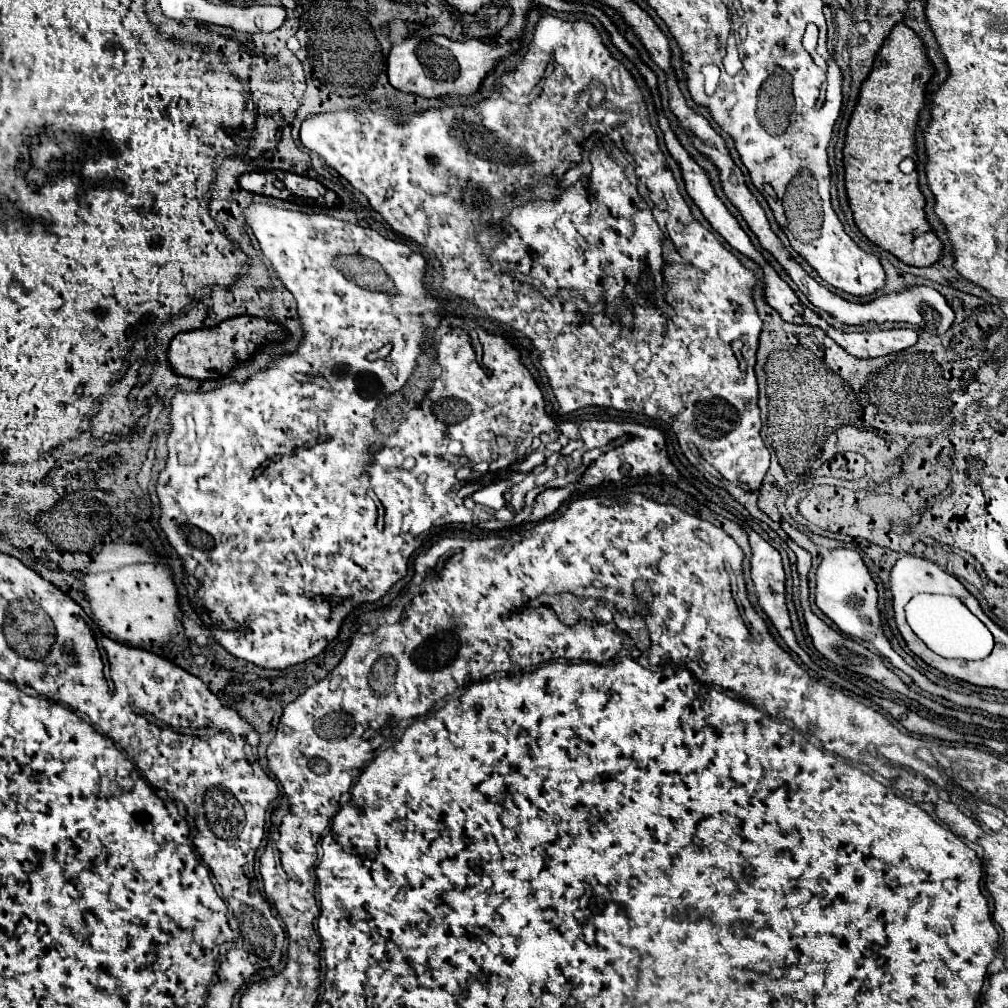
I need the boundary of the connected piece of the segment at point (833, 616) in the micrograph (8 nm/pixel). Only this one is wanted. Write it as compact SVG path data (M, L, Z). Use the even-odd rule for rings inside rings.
M833 549L829 555L823 557L821 565L817 567L817 587L815 587L815 603L817 607L849 637L859 637L863 641L867 641L869 645L873 645L877 649L877 653L881 657L887 657L891 661L893 667L901 669L903 673L907 673L915 685L919 685L923 691L931 693L931 695L939 695L939 697L945 697L949 701L953 701L955 705L961 705L961 707L969 707L969 709L981 709L981 711L987 711L987 701L979 699L979 697L971 697L971 695L963 695L963 693L955 693L955 691L949 691L945 687L939 687L935 683L931 683L925 675L921 675L919 671L915 671L913 667L909 667L903 657L899 657L887 637L883 635L883 629L881 629L881 617L879 617L879 609L877 609L877 589L875 589L875 581L871 579L861 555L853 549Z

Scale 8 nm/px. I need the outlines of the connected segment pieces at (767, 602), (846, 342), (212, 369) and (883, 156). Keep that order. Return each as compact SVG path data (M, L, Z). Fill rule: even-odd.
M747 529L747 535L749 535L751 551L753 551L753 555L751 555L751 579L753 579L753 585L755 585L755 591L757 591L757 601L759 601L759 605L761 605L761 609L763 609L765 615L771 619L771 623L775 625L775 629L779 631L779 635L781 635L781 639L787 643L787 647L789 647L791 651L795 651L807 667L811 667L811 669L817 671L817 673L823 673L823 671L811 661L811 657L797 645L795 635L793 635L793 631L791 631L791 621L789 621L789 613L787 613L787 607L785 607L785 573L783 573L783 565L781 565L781 555L779 555L767 541L763 541L753 529Z
M873 329L865 333L845 333L845 331L827 331L829 337L839 341L847 353L855 357L879 357L907 349L917 343L919 335L915 329Z
M233 317L223 321L217 329L199 329L187 331L173 337L167 349L167 359L171 363L173 373L191 379L219 379L233 365L245 361L261 343L283 341L287 337L285 329L277 323L269 323L259 317Z
M897 23L879 49L871 75L861 85L843 149L845 187L859 231L875 245L915 267L929 267L943 255L943 243L925 215L919 173L905 175L899 169L905 157L917 157L915 131L933 75L935 69L927 65L927 53L923 53L919 35L905 23Z

